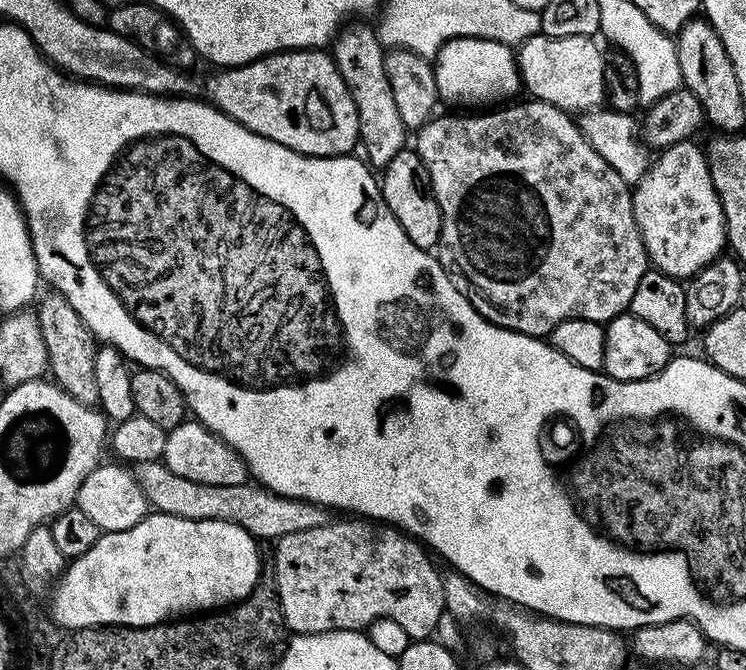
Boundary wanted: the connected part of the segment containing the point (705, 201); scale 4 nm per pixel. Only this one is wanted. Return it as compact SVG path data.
M691 139L663 149L660 156L651 161L644 177L632 188L632 205L634 206L634 222L638 222L638 230L642 234L642 242L648 251L651 267L667 276L687 282L699 274L708 264L722 256L726 248L728 231L724 225L722 202L714 190L714 182L710 178L710 166L703 147L694 144Z

